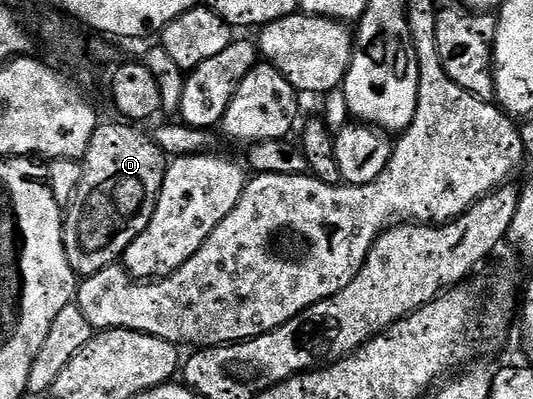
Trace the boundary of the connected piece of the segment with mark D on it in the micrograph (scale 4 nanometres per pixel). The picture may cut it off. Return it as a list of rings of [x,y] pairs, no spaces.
[[[119,123],[120,125],[104,125],[97,124],[94,135],[90,139],[90,147],[86,151],[86,155],[82,159],[84,170],[82,171],[82,183],[78,183],[76,193],[72,196],[71,205],[67,206],[66,216],[64,217],[64,246],[66,247],[66,259],[70,259],[70,267],[81,278],[94,275],[98,271],[102,271],[106,267],[117,264],[123,258],[126,247],[130,247],[130,243],[134,243],[134,239],[138,239],[138,235],[142,235],[142,231],[146,231],[146,227],[150,223],[150,219],[154,215],[154,207],[158,195],[162,191],[162,183],[164,182],[164,171],[166,168],[166,155],[157,147],[155,140],[151,136],[148,137],[144,133],[139,133],[139,128],[133,127],[128,123]]]

